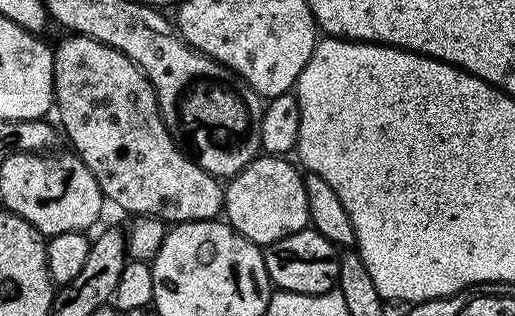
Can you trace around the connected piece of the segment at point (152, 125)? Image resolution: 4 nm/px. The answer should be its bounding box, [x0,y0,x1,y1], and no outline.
[53,34,224,225]

